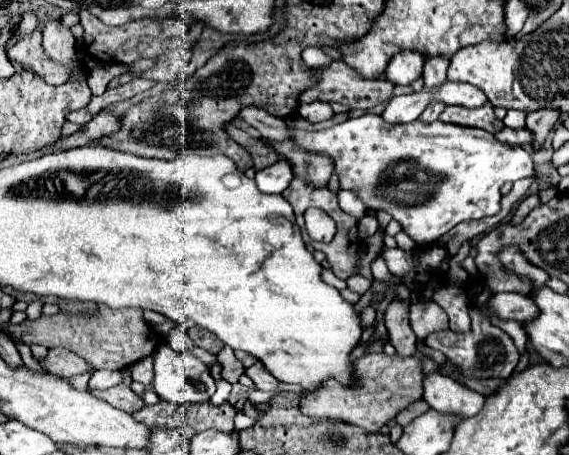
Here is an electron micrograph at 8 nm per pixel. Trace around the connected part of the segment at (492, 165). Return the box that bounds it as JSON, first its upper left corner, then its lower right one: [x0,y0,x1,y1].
[288,113,540,245]

